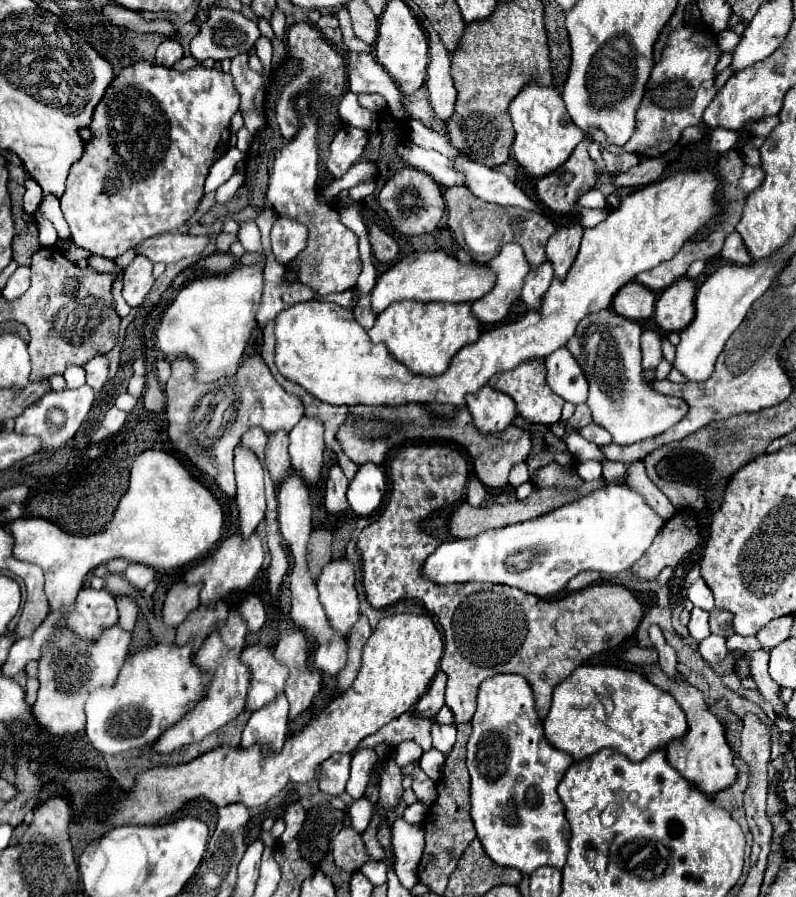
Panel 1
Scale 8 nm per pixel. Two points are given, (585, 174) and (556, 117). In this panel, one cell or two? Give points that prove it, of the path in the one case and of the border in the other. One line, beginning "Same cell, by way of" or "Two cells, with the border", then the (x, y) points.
Two cells, with the border (535, 179), (544, 177), (558, 169), (569, 159), (575, 147), (581, 141), (586, 140)

